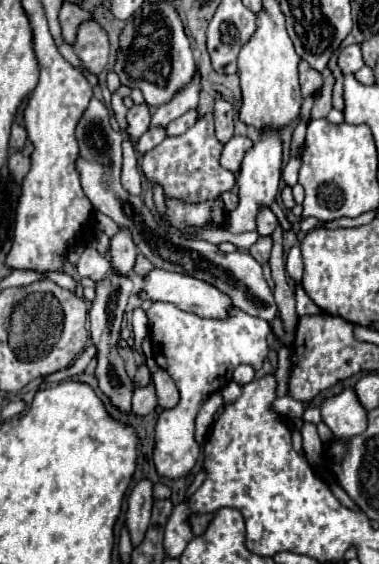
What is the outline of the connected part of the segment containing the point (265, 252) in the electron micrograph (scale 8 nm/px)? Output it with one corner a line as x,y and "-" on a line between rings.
260,237
252,247
250,247
250,255
254,259
258,259
258,263
268,263
270,261
270,249
272,249
272,239
270,237

